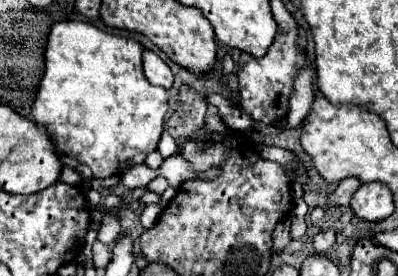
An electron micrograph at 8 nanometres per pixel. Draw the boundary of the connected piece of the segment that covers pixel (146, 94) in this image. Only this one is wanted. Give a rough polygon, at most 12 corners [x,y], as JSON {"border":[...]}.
{"border":[[58,21],[32,105],[106,179],[160,143],[142,43]]}

